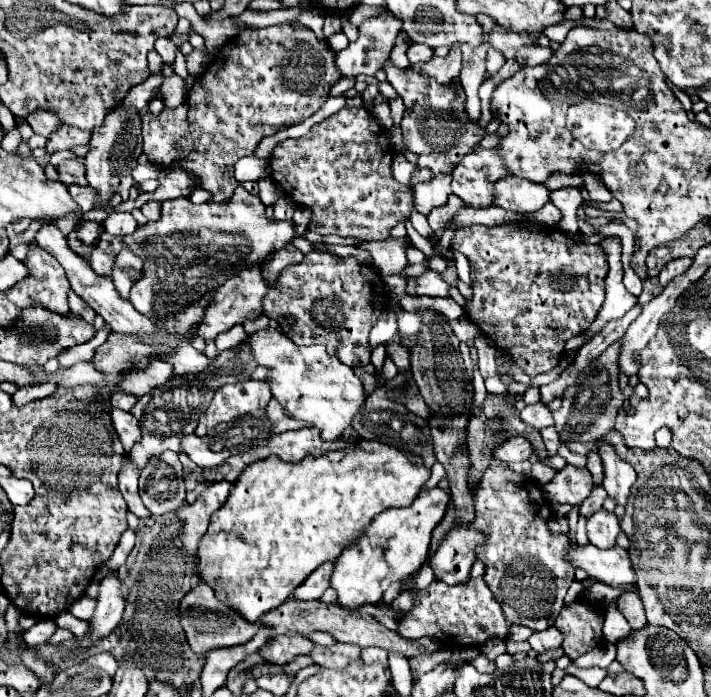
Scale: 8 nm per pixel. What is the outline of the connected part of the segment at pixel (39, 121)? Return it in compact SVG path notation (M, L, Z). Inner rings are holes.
M33 112L27 116L27 122L35 130L35 134L41 134L45 138L49 138L61 126L61 120L57 120L57 114L53 112Z

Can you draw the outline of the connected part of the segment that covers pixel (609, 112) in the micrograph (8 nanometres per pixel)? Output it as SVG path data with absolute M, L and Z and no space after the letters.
M589 100L589 106L582 103L569 107L566 127L583 146L609 152L617 150L633 134L635 120L623 110Z

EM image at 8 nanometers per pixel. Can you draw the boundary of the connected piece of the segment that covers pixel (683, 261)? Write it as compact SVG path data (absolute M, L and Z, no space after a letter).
M675 258L675 260L667 262L667 264L663 266L661 274L659 274L659 282L661 282L661 286L669 284L675 276L683 274L683 272L689 268L689 264L691 264L691 258Z

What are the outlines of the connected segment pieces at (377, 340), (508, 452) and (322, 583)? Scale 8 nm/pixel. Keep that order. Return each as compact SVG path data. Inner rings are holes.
M385 310L370 331L369 349L385 345L396 334L397 330L396 314L390 310Z
M511 436L505 442L501 442L499 446L495 446L493 450L493 460L495 462L503 462L503 464L513 464L513 462L521 462L527 460L533 454L531 444L521 438L521 436Z
M331 562L321 564L321 568L313 570L313 576L307 576L303 584L299 584L293 592L295 598L299 600L319 600L321 594L329 588L329 574L333 570Z

